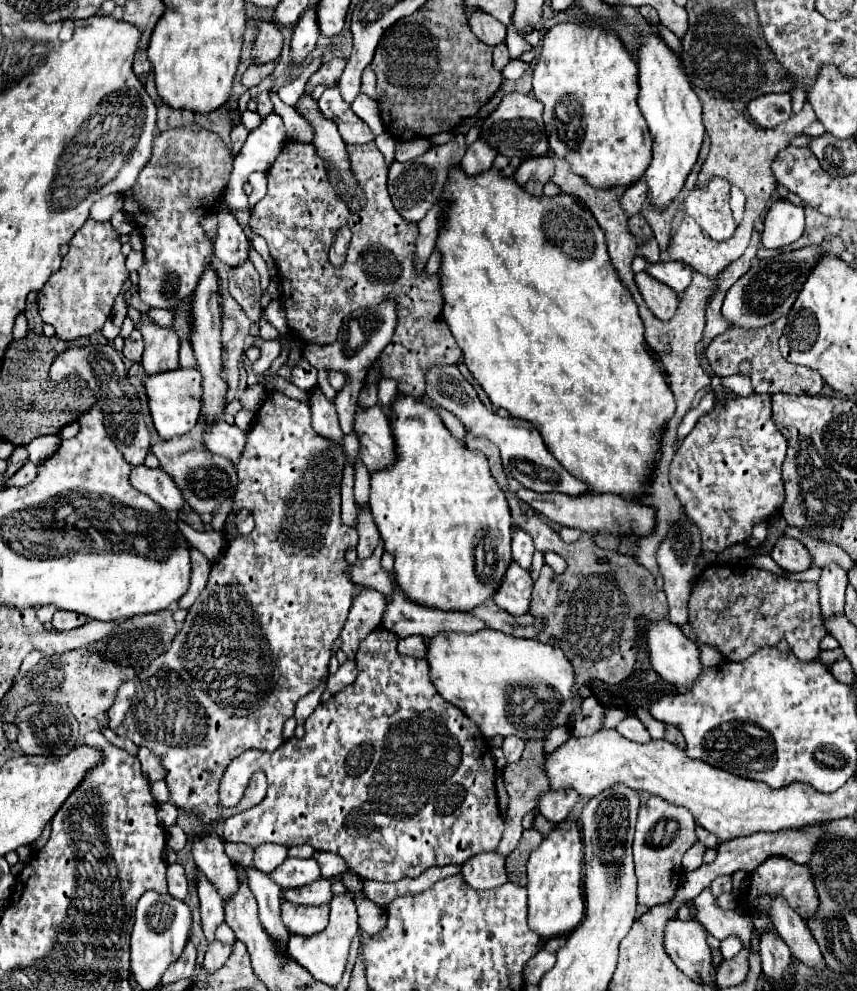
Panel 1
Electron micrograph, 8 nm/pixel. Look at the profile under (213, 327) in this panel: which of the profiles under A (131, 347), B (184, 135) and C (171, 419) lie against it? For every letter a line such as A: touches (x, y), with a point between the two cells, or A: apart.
A: apart
B: touches (199, 278)
C: touches (201, 392)

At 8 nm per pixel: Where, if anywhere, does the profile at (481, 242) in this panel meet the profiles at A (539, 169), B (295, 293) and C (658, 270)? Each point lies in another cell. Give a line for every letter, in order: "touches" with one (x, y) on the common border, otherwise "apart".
A: touches (516, 182)
B: touches (445, 320)
C: apart

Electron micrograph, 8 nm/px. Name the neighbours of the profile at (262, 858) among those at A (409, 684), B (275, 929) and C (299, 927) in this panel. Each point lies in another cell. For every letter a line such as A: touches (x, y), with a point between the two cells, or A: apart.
A: touches (272, 843)
B: touches (259, 870)
C: apart

